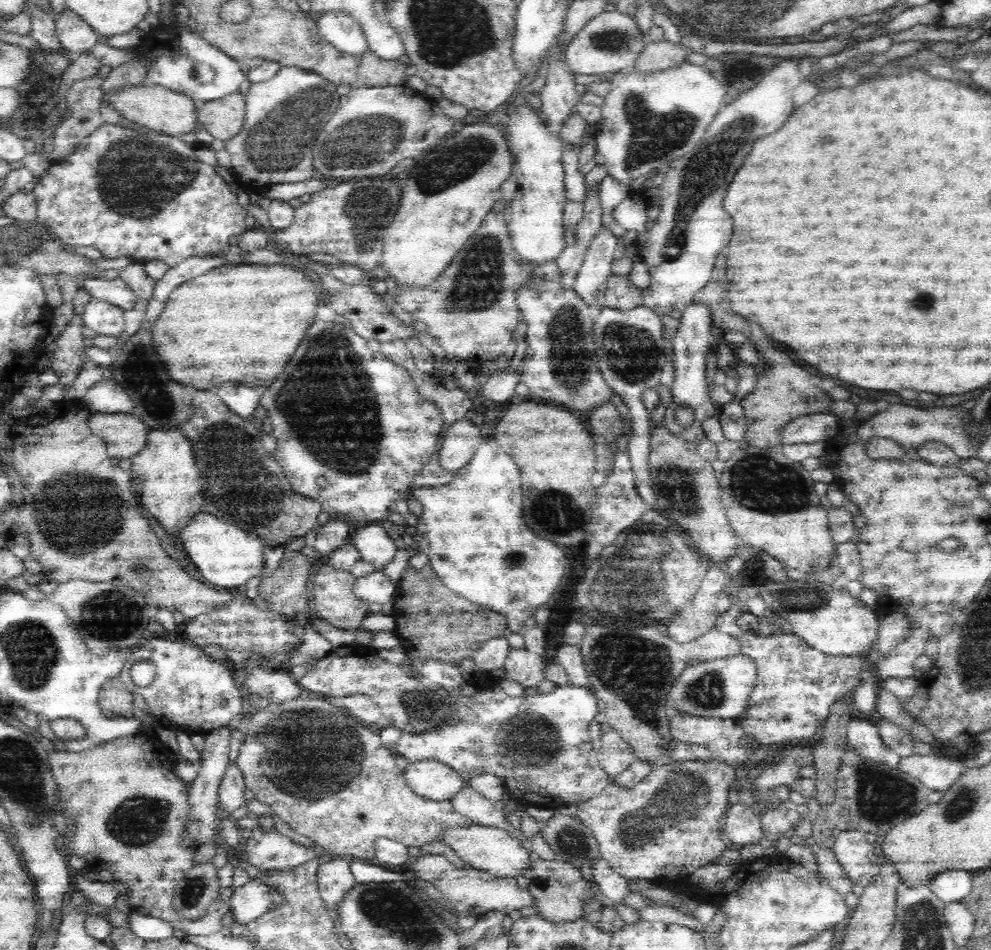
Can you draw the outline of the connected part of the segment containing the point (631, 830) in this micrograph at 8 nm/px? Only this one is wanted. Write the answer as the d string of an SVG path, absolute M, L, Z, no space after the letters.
M718 760L710 762L678 762L654 765L650 774L631 789L614 785L610 781L604 790L590 800L580 802L577 816L594 835L601 857L620 876L628 880L654 880L667 878L669 881L686 876L704 864L714 860L729 847L723 839L723 819L728 803L732 800L732 785L736 781L736 769Z

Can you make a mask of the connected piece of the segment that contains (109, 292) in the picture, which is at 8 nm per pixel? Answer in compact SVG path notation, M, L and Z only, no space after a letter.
M121 277L104 279L86 279L83 289L96 300L110 303L123 311L132 310L137 302L135 292L121 279Z

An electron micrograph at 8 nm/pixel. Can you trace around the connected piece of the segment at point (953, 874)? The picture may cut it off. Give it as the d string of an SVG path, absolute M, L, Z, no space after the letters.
M944 870L932 876L926 885L944 904L960 903L971 891L972 874L966 871Z

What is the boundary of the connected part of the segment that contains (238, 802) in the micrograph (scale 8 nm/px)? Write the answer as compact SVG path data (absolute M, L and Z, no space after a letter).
M229 761L226 774L221 780L218 791L222 810L227 814L231 814L236 809L244 806L246 789L244 775L237 761Z

